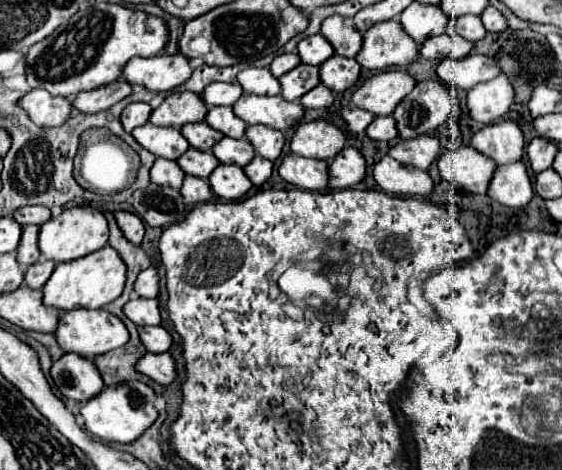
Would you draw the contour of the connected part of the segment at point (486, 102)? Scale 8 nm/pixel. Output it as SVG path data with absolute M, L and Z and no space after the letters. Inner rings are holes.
M499 74L495 80L487 80L487 84L477 84L467 92L467 108L469 116L475 122L491 124L503 114L509 112L513 104L513 86L505 74Z

